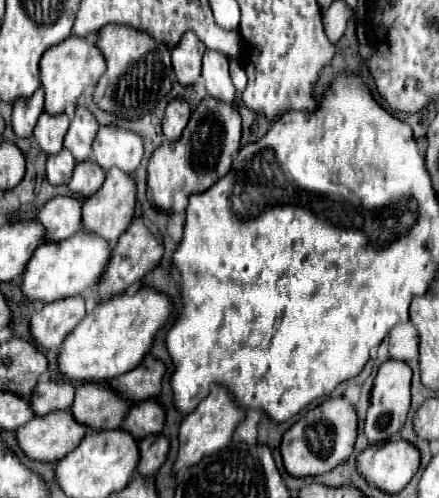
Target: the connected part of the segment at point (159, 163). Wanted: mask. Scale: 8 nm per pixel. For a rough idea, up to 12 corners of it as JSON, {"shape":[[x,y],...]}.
{"shape":[[206,98],[148,162],[148,202],[180,214],[228,174],[234,106]]}

